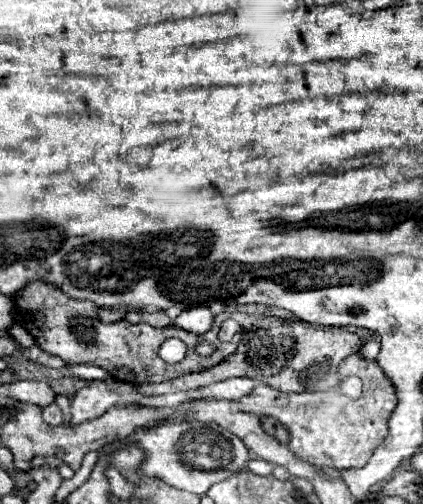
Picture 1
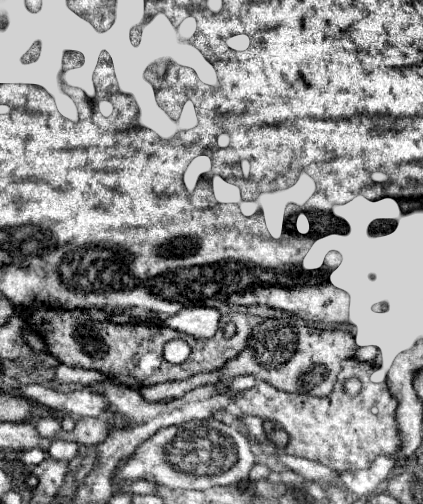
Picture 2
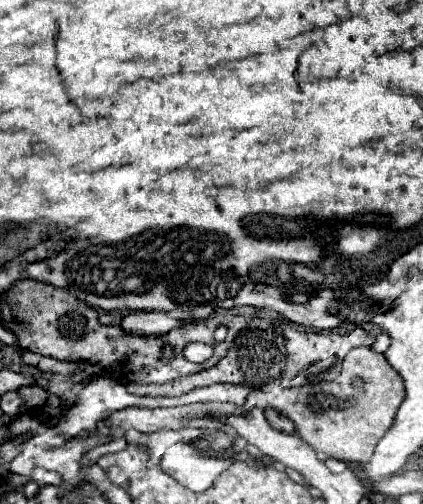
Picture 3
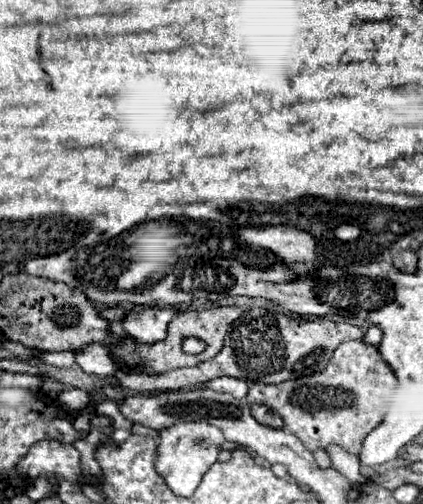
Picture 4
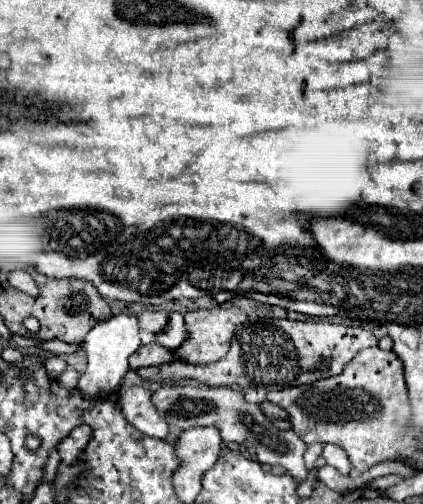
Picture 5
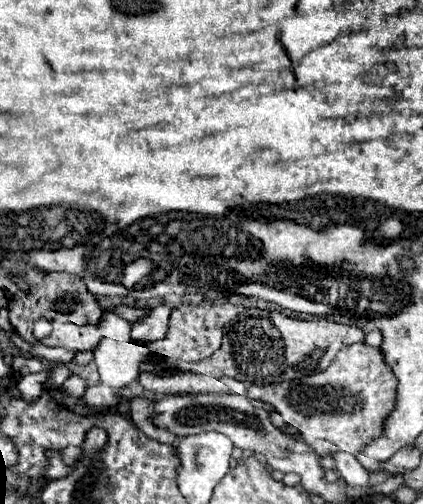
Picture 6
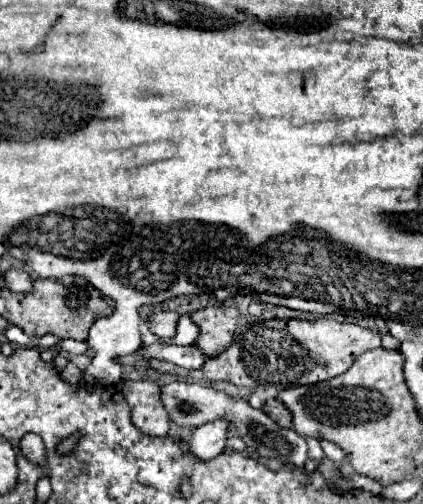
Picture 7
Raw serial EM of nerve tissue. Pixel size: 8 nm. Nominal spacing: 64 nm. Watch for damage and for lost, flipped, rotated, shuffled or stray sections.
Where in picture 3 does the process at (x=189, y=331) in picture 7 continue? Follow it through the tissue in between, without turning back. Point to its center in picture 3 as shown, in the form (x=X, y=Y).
(x=139, y=323)

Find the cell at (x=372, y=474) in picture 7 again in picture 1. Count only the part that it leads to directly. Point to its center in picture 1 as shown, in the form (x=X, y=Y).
(x=326, y=429)

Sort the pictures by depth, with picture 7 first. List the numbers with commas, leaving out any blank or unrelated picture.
7, 5, 6, 4, 3, 1, 2

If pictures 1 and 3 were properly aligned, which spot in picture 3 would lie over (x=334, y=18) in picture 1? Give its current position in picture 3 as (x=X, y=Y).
(x=328, y=22)

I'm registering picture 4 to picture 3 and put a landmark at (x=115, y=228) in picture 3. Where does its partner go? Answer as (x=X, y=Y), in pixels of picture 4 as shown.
(x=108, y=224)

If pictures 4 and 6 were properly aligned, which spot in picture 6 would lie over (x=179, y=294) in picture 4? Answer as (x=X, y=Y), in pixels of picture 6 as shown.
(x=179, y=291)

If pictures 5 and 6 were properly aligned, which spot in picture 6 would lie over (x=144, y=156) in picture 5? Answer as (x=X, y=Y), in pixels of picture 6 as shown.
(x=134, y=151)

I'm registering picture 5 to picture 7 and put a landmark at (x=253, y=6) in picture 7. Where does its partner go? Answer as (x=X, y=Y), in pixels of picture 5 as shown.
(x=253, y=6)

